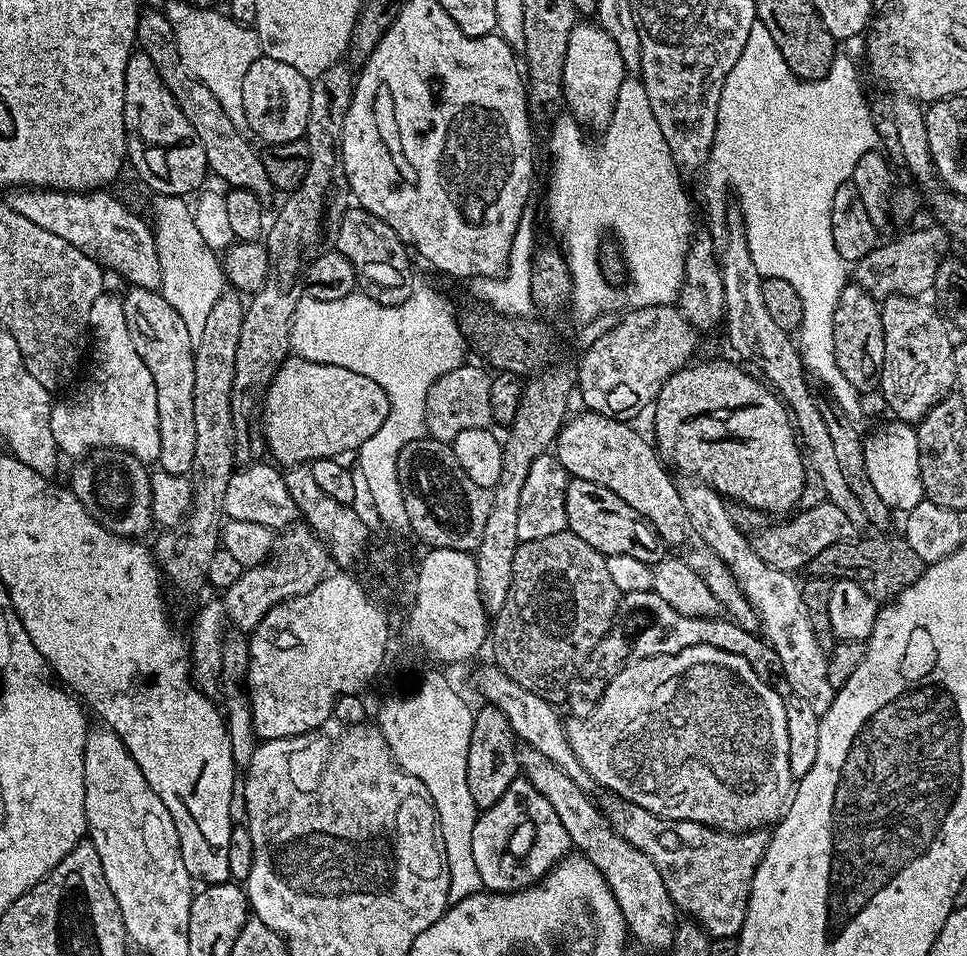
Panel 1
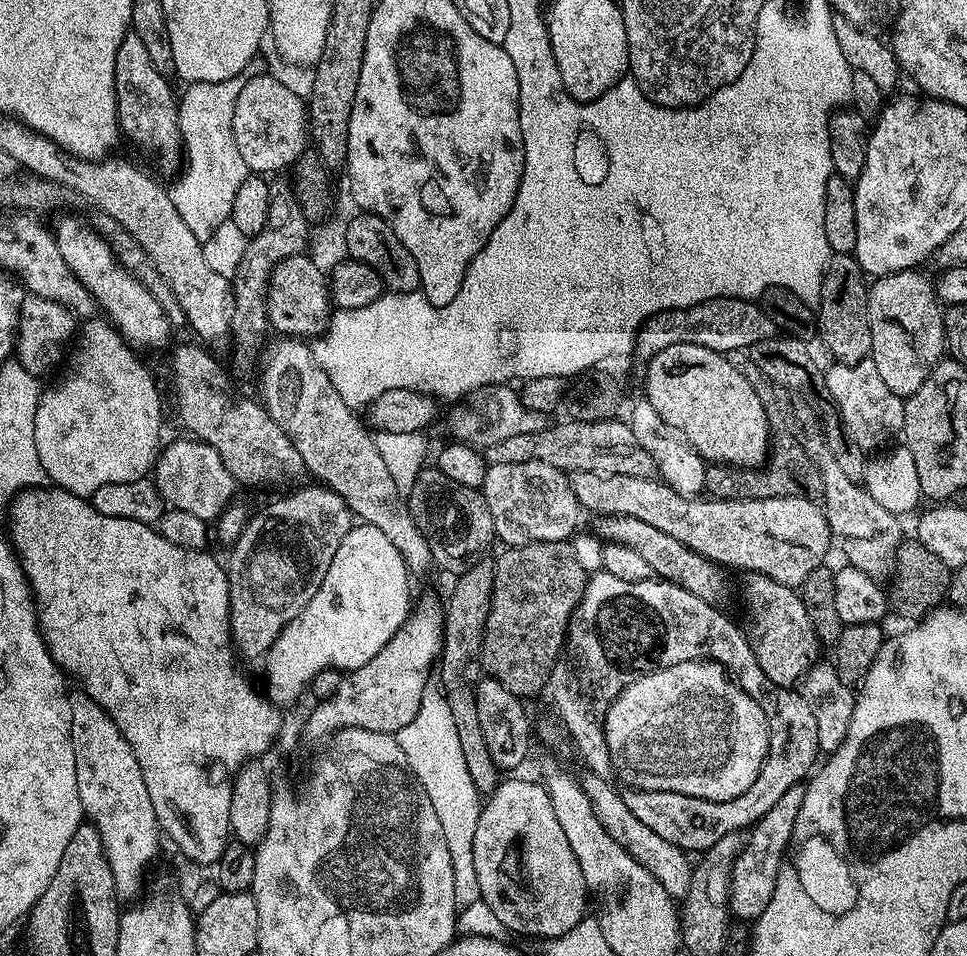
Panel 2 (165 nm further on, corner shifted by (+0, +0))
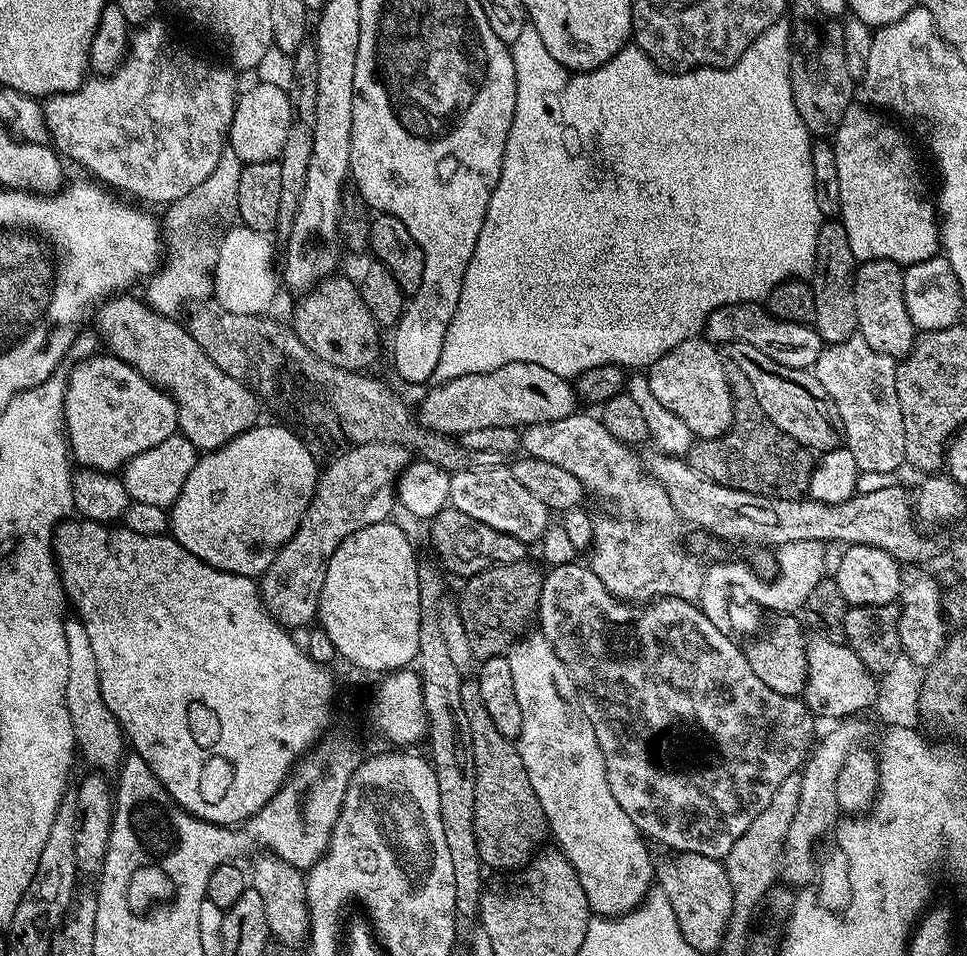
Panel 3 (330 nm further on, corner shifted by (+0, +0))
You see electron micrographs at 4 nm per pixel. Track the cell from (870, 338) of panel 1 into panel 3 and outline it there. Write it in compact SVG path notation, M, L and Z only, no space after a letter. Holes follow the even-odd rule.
M836 218L825 219L818 230L816 264L810 273L816 315L814 327L825 345L837 344L857 335L858 314L854 306L854 290L852 289L857 267L858 261L854 258L854 250L850 250L850 238L843 224Z

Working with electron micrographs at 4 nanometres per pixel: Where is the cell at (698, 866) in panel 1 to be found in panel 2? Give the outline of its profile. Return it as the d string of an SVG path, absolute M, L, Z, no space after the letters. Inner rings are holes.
M804 784L790 786L790 790L786 790L786 794L782 794L782 798L778 798L778 803L770 810L766 810L763 818L752 825L750 839L747 841L744 851L734 862L730 882L728 910L737 921L755 922L762 914L762 910L766 910L766 902L770 902L770 898L774 894L774 886L778 882L780 869L786 864L784 851L787 850L788 843L796 836L798 810L802 810L804 790Z

